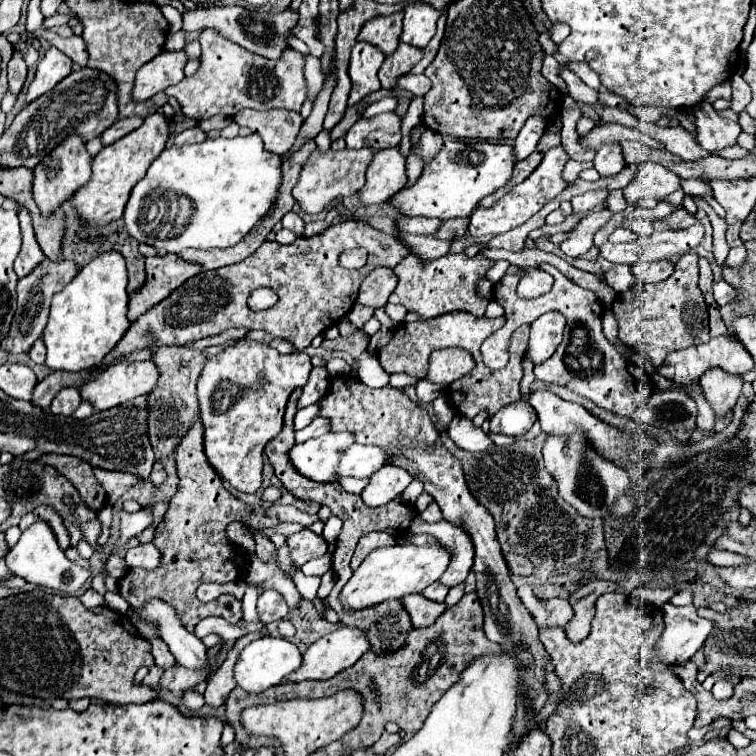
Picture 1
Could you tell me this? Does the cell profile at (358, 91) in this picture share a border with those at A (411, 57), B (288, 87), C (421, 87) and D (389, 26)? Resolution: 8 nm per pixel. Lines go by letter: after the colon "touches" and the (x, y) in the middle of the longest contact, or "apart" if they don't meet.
A: touches (379, 70)
B: apart
C: apart
D: touches (374, 44)

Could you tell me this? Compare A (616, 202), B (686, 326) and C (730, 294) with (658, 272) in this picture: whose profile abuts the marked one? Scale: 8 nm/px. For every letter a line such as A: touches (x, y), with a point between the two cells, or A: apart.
A: apart
B: touches (658, 281)
C: apart

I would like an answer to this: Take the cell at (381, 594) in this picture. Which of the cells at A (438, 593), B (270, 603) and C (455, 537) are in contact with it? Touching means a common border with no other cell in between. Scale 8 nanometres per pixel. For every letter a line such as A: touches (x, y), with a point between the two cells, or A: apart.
A: touches (429, 585)
B: apart
C: touches (449, 560)

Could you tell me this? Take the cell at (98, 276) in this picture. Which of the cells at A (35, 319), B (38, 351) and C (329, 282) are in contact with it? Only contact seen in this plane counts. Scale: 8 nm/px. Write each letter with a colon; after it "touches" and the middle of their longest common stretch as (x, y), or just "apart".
A: touches (51, 301)
B: touches (45, 347)
C: touches (99, 362)

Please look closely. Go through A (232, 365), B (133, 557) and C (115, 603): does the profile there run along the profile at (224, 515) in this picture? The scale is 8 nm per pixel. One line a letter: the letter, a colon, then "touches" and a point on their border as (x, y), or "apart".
A: touches (206, 453)
B: touches (156, 567)
C: touches (124, 598)

